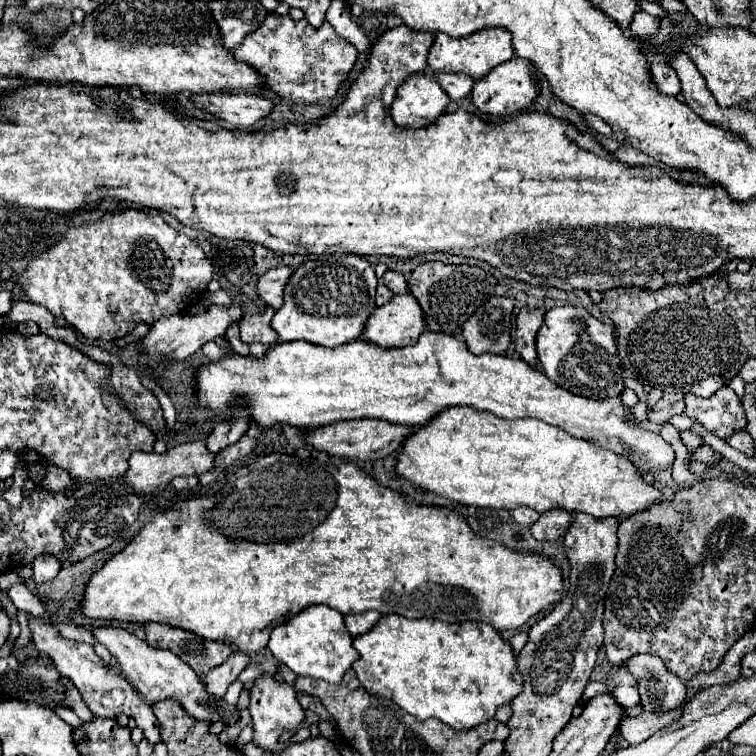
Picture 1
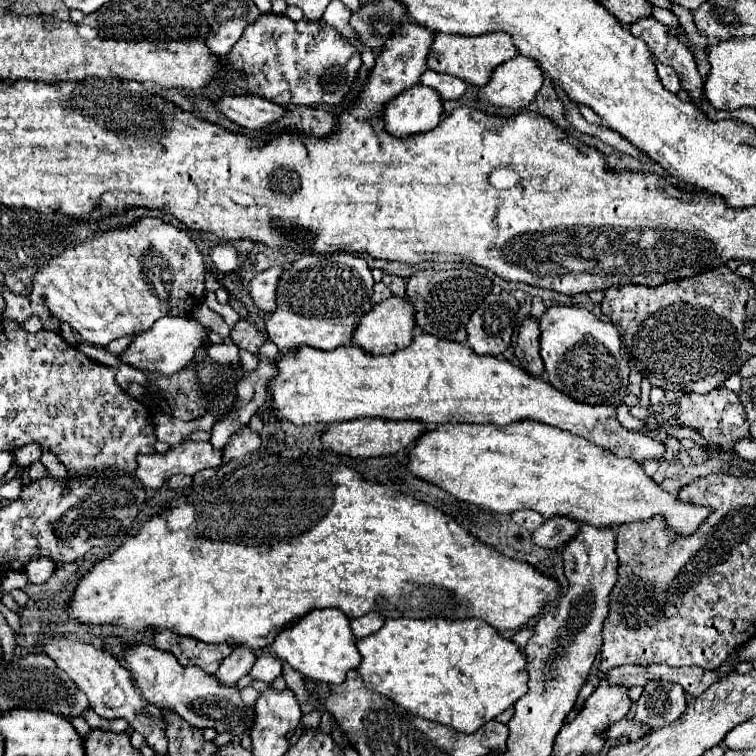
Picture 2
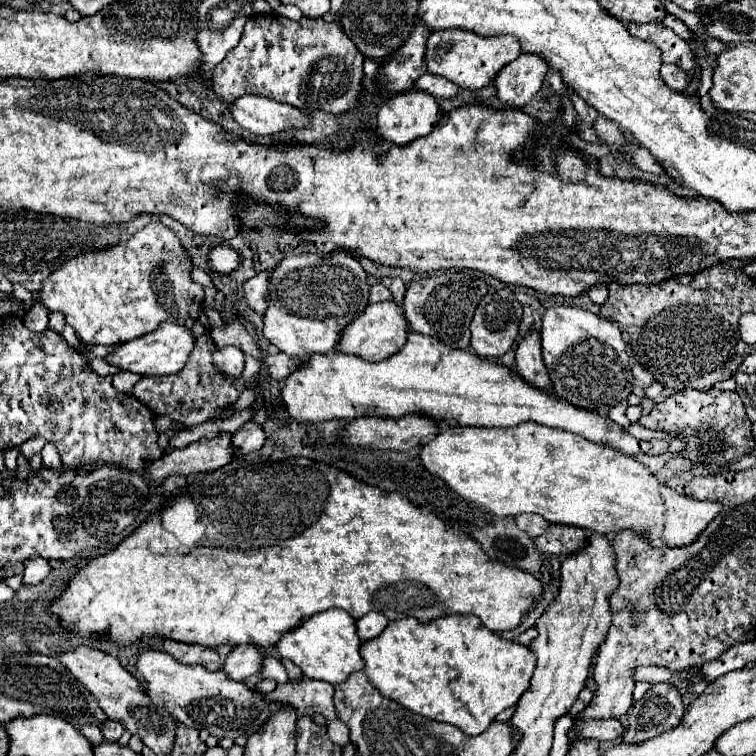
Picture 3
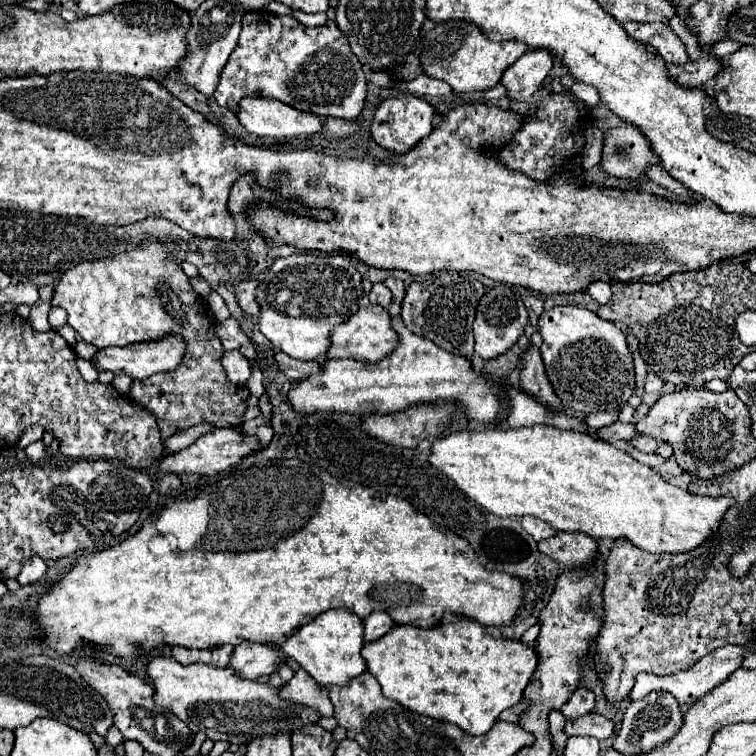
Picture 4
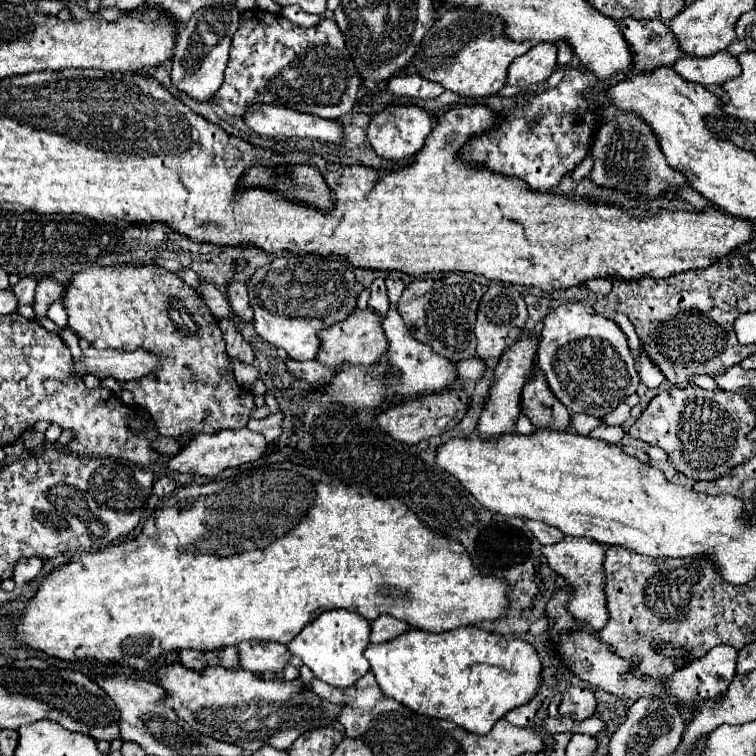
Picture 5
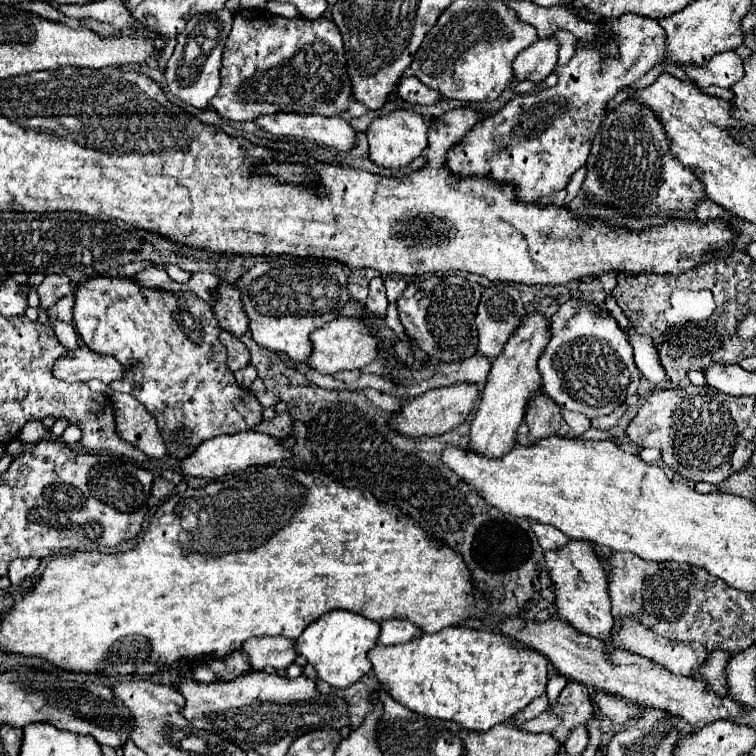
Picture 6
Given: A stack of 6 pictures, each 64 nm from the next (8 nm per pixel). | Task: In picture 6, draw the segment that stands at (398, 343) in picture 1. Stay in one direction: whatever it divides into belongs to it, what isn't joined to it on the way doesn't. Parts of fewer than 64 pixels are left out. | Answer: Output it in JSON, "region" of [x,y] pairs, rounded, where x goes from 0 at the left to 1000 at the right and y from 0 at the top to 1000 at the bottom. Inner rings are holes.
{"region":[[[444,421],[426,434],[410,442],[413,450],[413,471],[405,476],[407,487],[421,489],[423,495],[444,495],[452,489],[476,489],[497,474],[497,450],[476,429],[474,421]]]}

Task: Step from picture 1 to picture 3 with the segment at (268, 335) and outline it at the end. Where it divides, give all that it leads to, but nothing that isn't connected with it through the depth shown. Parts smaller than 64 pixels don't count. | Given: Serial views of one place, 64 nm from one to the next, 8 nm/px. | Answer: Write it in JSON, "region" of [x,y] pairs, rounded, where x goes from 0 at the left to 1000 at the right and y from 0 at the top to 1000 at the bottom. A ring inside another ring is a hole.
{"region":[[[307,421],[299,426],[299,434],[280,434],[278,437],[280,447],[286,450],[286,455],[294,458],[312,458],[317,460],[323,468],[331,468],[336,474],[344,474],[347,466],[341,460],[341,455],[336,452],[336,447],[325,439],[325,431],[320,431],[320,426],[315,421]]]}

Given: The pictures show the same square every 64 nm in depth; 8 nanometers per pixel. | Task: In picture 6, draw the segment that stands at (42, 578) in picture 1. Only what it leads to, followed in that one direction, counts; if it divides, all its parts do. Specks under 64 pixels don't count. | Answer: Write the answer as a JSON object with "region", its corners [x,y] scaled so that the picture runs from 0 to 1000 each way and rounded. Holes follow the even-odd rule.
{"region":[[[21,738],[21,741],[16,741],[13,749],[11,749],[11,767],[16,772],[26,772],[34,762],[45,759],[50,746],[53,746],[53,741],[48,741],[48,738]]]}

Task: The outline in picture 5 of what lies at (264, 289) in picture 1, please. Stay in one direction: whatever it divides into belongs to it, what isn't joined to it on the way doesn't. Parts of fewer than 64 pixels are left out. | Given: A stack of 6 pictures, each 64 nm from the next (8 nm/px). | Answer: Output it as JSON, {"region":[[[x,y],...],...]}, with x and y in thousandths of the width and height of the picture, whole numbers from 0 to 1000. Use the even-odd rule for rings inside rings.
{"region":[[[307,373],[302,378],[302,399],[307,418],[315,418],[320,426],[333,423],[333,407],[328,407],[328,381],[323,373]]]}

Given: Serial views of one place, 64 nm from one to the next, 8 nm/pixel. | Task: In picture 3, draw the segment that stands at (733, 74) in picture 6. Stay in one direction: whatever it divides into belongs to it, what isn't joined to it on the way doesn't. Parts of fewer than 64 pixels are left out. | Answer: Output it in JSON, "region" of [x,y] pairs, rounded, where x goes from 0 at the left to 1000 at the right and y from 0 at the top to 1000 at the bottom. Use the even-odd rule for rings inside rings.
{"region":[[[876,85],[876,103],[894,122],[902,122],[905,116],[910,116],[910,111],[918,106],[918,101],[921,101],[918,93],[915,95],[905,95],[894,85]]]}

